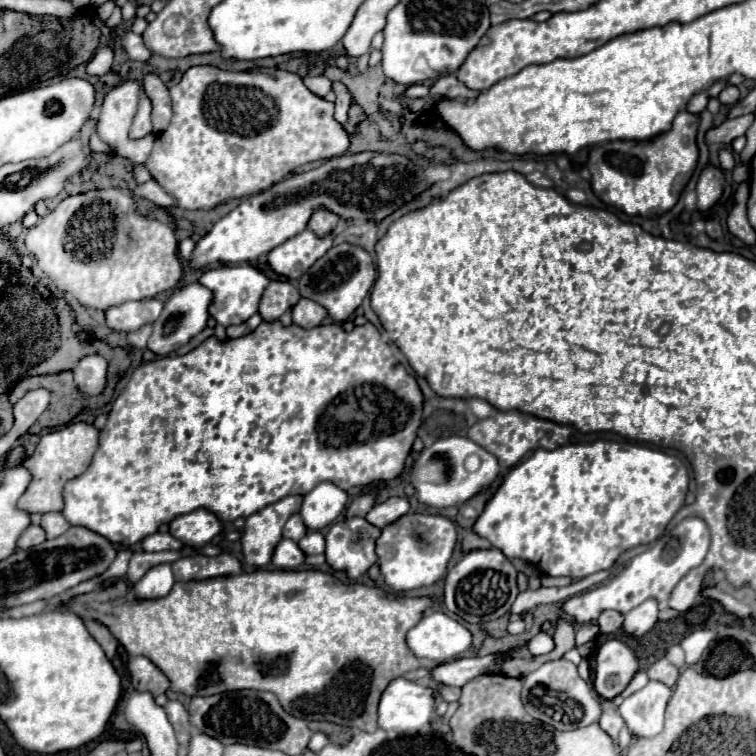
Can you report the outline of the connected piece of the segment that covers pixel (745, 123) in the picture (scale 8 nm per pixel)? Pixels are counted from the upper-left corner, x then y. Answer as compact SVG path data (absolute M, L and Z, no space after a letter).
M745 114L745 116L739 116L739 118L729 118L721 126L711 128L707 132L707 142L709 144L713 144L713 142L731 144L735 138L743 136L751 124L753 124L753 114Z

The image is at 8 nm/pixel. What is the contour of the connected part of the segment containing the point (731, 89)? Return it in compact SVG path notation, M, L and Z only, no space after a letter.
M727 86L727 88L719 94L719 102L721 102L721 104L733 106L733 104L737 104L737 100L739 100L739 90L737 90L735 86Z

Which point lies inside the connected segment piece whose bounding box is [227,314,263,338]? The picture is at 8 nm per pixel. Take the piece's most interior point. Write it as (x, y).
(243, 329)

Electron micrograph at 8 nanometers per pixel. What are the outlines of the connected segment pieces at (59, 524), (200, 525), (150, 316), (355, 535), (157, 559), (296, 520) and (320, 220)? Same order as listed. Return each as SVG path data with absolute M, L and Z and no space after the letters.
M57 512L43 514L43 518L41 518L41 524L39 524L39 526L45 530L47 538L61 536L61 534L63 534L63 532L67 532L67 528L69 528L67 520L65 520L61 514L57 514Z
M203 508L177 516L169 524L169 532L189 546L205 546L221 530L223 530L223 522L213 512Z
M157 298L141 300L141 302L127 302L119 308L109 308L105 312L107 324L119 332L135 332L145 324L153 324L163 310L163 302Z
M353 516L353 518L345 518L331 524L325 536L327 538L327 550L325 550L327 564L333 570L343 570L351 580L357 580L379 560L375 554L375 540L379 538L379 534L381 534L381 528L373 526L363 516Z
M167 550L165 552L135 552L131 556L131 562L129 562L127 582L135 584L139 578L145 576L145 572L151 566L165 564L165 562L175 562L179 556L181 556L181 552L167 552Z
M293 514L293 516L287 520L285 528L283 528L283 538L289 538L289 540L299 542L299 540L305 536L305 532L307 532L307 528L305 528L301 516L299 516L299 514Z
M317 208L309 218L311 230L319 232L319 236L323 236L323 232L331 232L331 228L335 228L335 224L339 224L339 216L325 208Z

